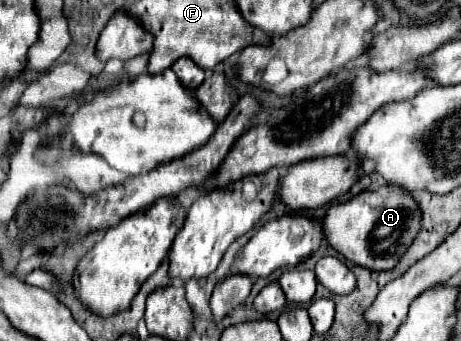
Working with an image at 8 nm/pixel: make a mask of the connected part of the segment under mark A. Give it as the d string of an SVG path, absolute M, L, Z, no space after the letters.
M383 185L375 193L363 191L347 203L331 205L321 219L327 245L351 263L373 271L393 269L401 253L405 253L405 249L413 243L419 225L421 213L417 213L417 203L413 197L409 193L401 193L401 189L389 189L389 185Z

